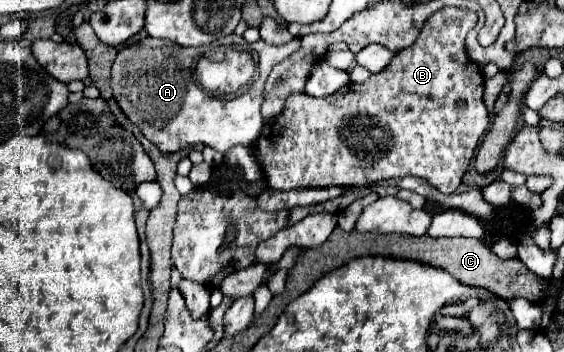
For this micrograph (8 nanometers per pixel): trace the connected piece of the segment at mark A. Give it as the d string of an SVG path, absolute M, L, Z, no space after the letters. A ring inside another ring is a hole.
M147 36L117 54L117 60L111 70L111 88L121 110L133 120L133 124L143 130L145 138L161 152L179 152L185 146L201 142L225 154L233 146L255 144L263 130L263 120L259 112L263 84L271 68L279 64L285 56L297 52L299 46L299 38L293 38L289 44L283 46L269 46L263 40L255 42L249 48L257 54L259 78L249 88L249 92L233 98L211 98L195 86L189 72L193 66L195 48L183 48L173 42Z

